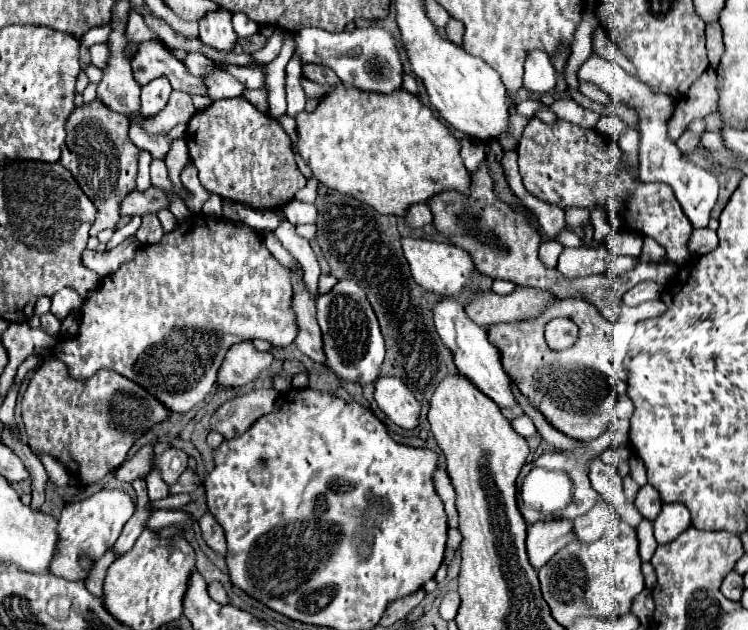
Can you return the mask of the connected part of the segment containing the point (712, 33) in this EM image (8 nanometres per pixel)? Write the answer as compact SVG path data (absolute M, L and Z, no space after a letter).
M708 23L706 25L706 49L708 49L708 61L710 67L716 67L722 51L724 51L724 43L722 43L722 29L718 23Z

